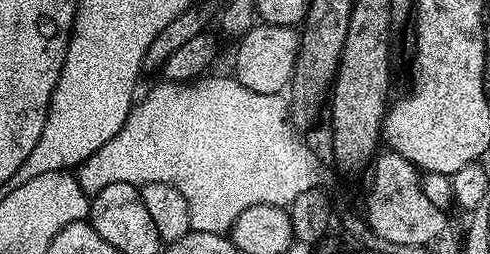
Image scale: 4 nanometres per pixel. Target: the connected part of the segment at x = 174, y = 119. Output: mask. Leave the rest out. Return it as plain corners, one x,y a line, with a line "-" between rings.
204,75
190,83
164,80
163,85
153,86
143,101
136,100
117,135
78,167
77,176
86,193
105,191
109,183
129,183
136,187
169,183
169,187
177,187
185,195
194,232
227,235
241,211
249,211
254,205
286,207
297,195
320,188
323,165
318,155
299,138
300,130
291,120
288,98
283,93
257,95
257,91
241,87
231,75
211,76

